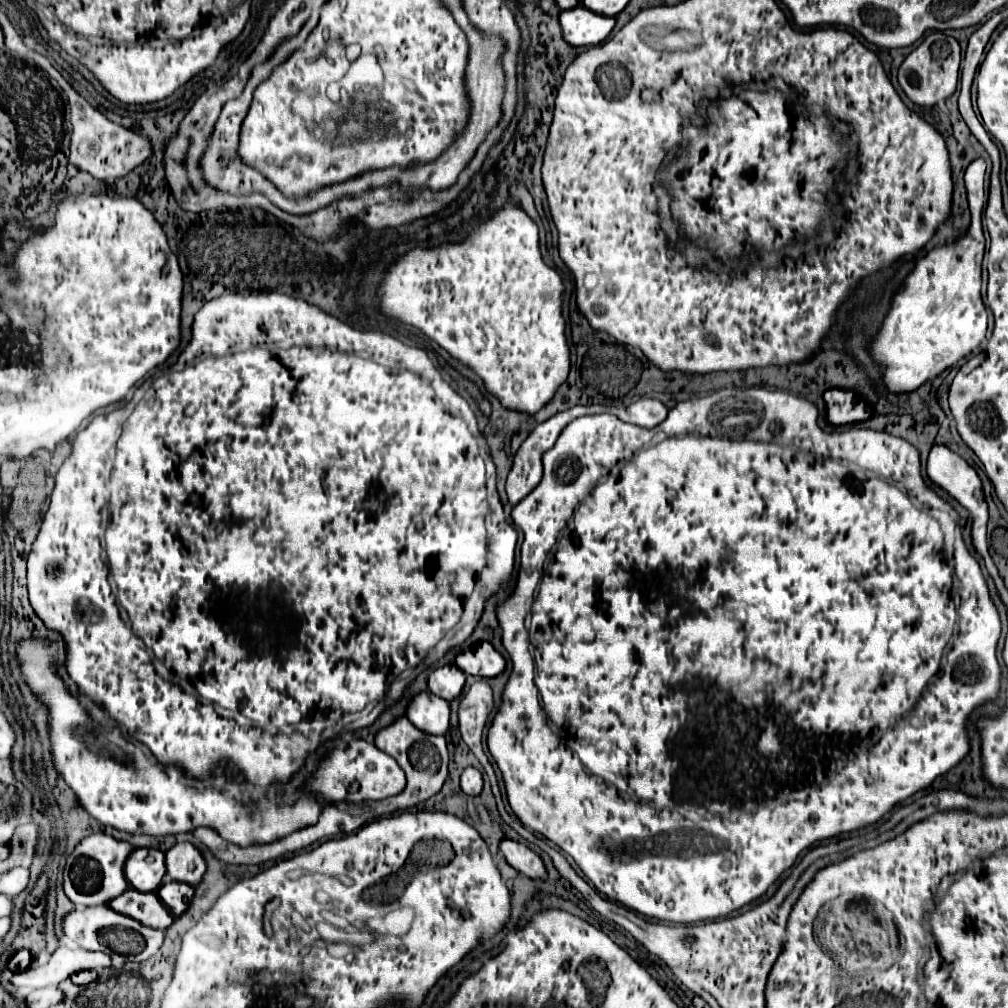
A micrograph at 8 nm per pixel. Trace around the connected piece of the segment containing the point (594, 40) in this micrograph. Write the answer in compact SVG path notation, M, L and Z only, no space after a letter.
M584 6L560 12L562 38L570 46L596 46L606 40L614 28L614 18L592 14Z

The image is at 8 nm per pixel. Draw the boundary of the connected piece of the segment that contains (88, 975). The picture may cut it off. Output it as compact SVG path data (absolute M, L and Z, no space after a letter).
M82 970L82 972L74 972L74 974L70 976L70 980L72 980L74 984L86 986L86 984L90 984L90 982L94 982L94 980L96 980L96 972L94 972L94 970Z

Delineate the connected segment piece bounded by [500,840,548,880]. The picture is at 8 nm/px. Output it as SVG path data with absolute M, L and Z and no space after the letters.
M502 840L500 850L504 852L508 864L512 868L516 868L518 872L522 872L524 876L528 876L532 880L546 880L548 878L542 858L536 852L532 852L530 848L526 848L524 844L518 844L512 840Z

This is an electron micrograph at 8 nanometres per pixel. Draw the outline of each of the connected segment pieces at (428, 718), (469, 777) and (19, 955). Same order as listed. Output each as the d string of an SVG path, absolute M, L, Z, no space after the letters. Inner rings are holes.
M420 692L416 694L408 708L406 708L408 720L428 734L446 734L450 722L450 706L444 698L432 694L432 692Z
M466 768L460 776L460 788L468 796L478 796L482 792L482 774L476 768Z
M18 950L10 960L8 960L8 968L12 972L18 972L18 970L26 970L30 964L30 952L28 950Z

